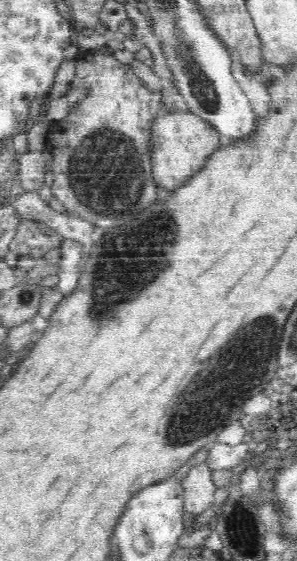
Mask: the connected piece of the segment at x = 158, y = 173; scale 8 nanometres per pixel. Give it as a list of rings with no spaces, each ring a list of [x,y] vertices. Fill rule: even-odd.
[[[181,106],[174,107],[172,111],[163,110],[151,130],[153,179],[159,187],[170,192],[179,189],[199,173],[211,155],[223,145],[219,132],[210,123]]]

